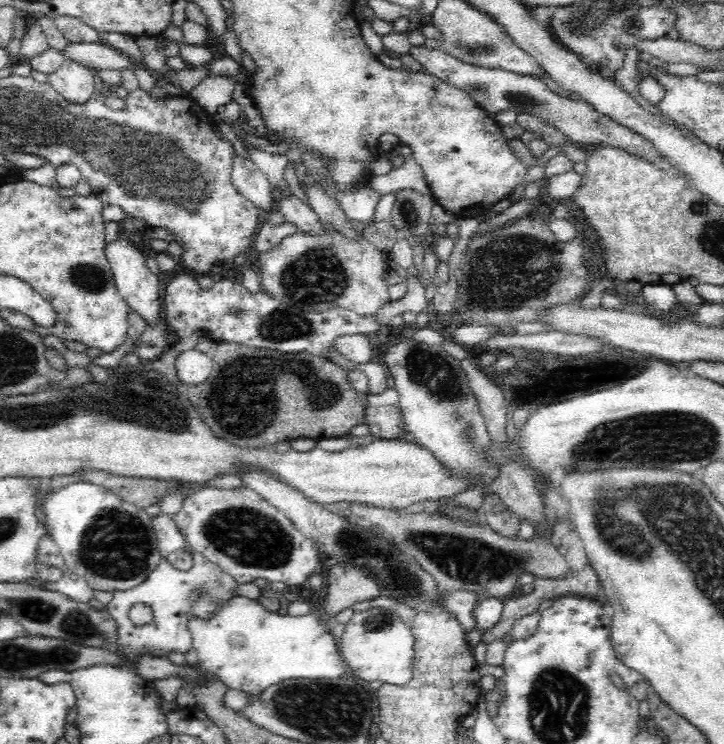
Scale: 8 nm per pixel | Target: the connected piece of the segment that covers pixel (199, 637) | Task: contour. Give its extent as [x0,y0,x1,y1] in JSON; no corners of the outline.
[188,594,347,700]

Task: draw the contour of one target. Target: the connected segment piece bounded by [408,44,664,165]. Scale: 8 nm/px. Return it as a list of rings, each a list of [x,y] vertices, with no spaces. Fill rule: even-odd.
[[[412,45],[410,53],[424,70],[440,80],[446,81],[450,86],[463,90],[467,96],[490,116],[496,115],[500,110],[513,110],[517,115],[525,112],[530,116],[539,118],[547,127],[557,128],[563,132],[571,142],[580,144],[594,144],[604,147],[620,148],[632,156],[639,156],[656,165],[664,162],[660,156],[657,145],[646,139],[634,129],[621,125],[606,113],[598,112],[593,104],[584,99],[573,100],[571,97],[558,95],[546,87],[545,81],[537,77],[519,75],[500,68],[484,68],[474,64],[466,64],[454,56],[446,53],[442,48],[430,49],[423,45]]]

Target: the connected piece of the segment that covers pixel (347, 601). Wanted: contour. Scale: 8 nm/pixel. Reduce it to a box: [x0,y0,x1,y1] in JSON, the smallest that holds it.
[323,565,381,618]

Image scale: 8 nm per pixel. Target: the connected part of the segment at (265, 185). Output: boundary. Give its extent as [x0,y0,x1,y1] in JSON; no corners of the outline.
[233,156,277,212]

